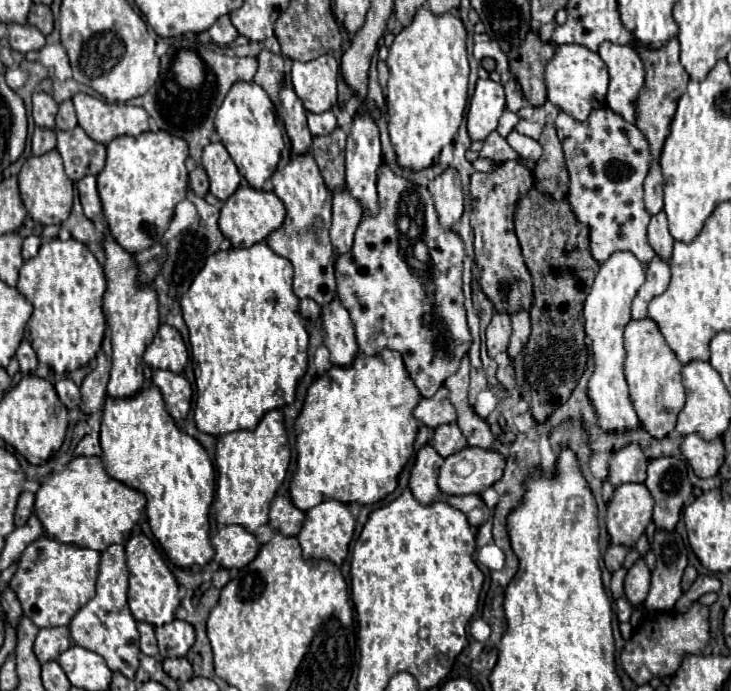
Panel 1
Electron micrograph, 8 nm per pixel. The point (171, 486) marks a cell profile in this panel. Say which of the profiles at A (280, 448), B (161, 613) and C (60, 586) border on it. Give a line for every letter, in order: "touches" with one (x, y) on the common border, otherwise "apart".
A: touches (215, 492)
B: touches (163, 554)
C: apart

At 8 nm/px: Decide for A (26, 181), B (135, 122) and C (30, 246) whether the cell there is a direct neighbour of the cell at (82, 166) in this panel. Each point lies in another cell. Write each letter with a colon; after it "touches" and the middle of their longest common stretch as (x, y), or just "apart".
A: touches (63, 166)
B: touches (90, 136)
C: apart

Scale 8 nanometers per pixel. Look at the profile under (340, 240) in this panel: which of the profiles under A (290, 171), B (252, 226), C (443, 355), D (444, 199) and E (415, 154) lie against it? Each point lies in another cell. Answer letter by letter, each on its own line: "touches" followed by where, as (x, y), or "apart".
A: touches (330, 226)
B: apart
C: touches (353, 237)
D: apart
E: apart

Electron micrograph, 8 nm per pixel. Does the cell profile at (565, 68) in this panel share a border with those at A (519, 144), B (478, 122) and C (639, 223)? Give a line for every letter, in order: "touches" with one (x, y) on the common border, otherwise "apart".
A: apart
B: apart
C: touches (586, 117)

